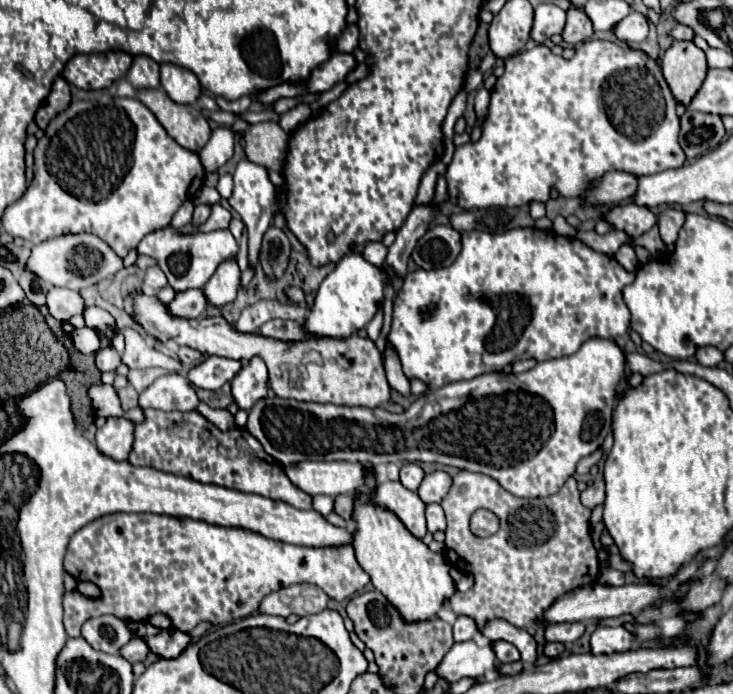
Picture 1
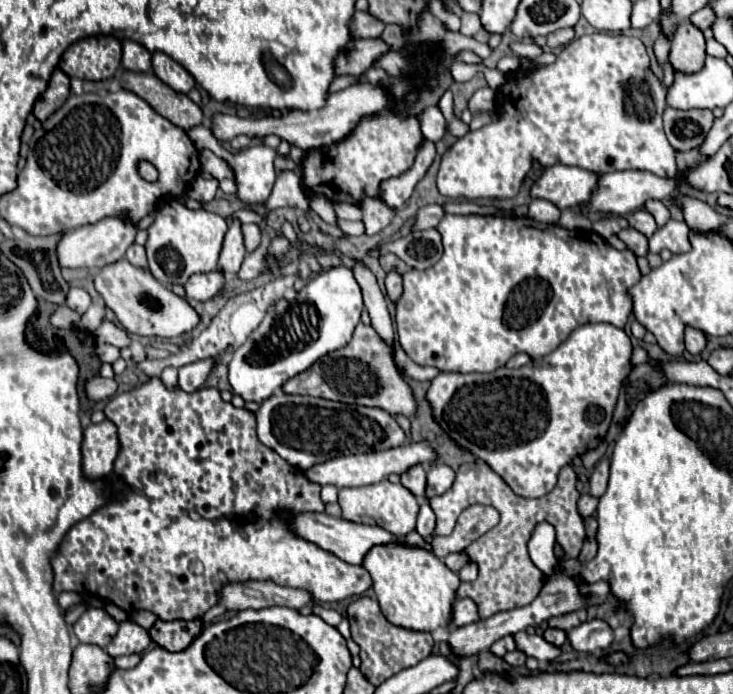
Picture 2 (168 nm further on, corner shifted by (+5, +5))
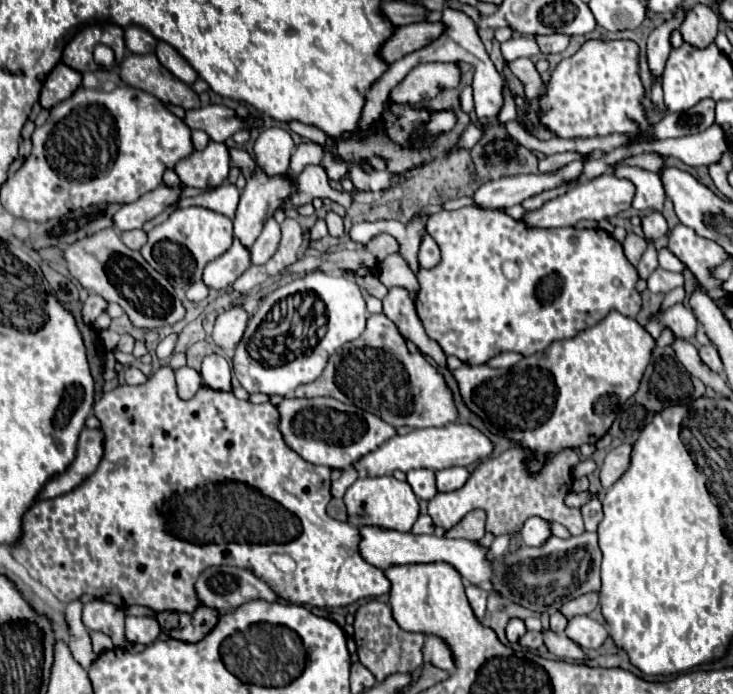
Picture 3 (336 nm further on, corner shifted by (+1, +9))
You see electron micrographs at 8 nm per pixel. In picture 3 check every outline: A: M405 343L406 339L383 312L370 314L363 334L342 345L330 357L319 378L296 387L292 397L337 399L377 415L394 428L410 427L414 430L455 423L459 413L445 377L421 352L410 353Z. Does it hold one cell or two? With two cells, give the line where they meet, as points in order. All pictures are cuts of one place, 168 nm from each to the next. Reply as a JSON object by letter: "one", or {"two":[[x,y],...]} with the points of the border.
{"A":"one"}

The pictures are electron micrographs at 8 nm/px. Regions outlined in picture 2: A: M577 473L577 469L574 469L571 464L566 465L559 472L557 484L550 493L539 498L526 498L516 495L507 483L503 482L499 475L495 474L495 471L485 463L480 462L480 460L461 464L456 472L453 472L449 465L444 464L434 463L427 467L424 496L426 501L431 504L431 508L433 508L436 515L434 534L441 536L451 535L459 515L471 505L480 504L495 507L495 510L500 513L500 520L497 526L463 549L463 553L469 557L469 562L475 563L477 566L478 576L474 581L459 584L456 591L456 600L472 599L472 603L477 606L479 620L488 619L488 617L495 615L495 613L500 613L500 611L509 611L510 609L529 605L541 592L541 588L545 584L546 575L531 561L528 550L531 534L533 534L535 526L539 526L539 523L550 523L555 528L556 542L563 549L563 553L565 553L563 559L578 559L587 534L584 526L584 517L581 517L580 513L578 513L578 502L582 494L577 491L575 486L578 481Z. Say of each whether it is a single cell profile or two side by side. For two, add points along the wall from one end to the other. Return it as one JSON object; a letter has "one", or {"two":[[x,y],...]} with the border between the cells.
{"A":{"two":[[455,472],[454,480],[450,486],[441,494],[427,501]]}}

